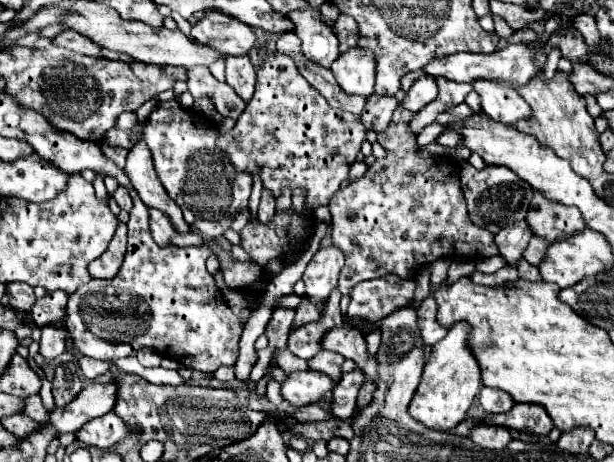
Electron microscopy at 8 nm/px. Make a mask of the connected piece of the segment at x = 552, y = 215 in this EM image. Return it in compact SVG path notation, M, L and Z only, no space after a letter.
M534 192L526 222L530 224L534 236L544 238L550 244L566 240L574 232L580 232L584 228L582 214L578 212L578 208L566 208L564 204L546 200L546 196L542 196L540 192Z

